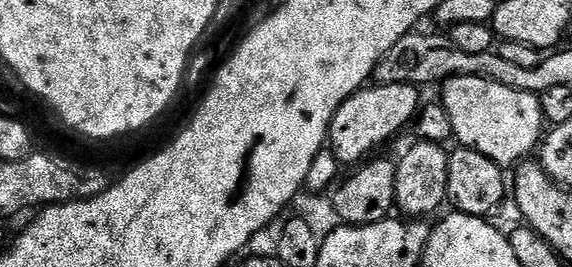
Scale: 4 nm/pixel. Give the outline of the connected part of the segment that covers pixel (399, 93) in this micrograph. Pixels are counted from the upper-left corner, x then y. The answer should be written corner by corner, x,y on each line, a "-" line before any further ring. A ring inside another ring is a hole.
377,84
365,86
359,92
355,92
350,98
342,102
342,106
334,114
332,124
328,127
327,143
330,150
340,159
341,165
351,166
359,165
367,161
373,155
375,148
380,148
387,142
391,136
396,136
404,127
411,125
415,121
421,107
420,100
421,89
414,84

